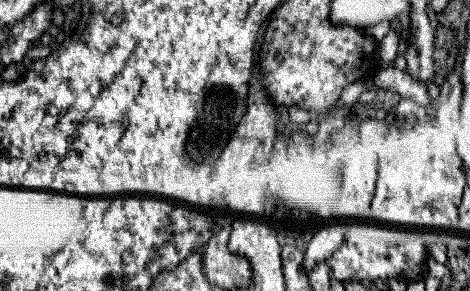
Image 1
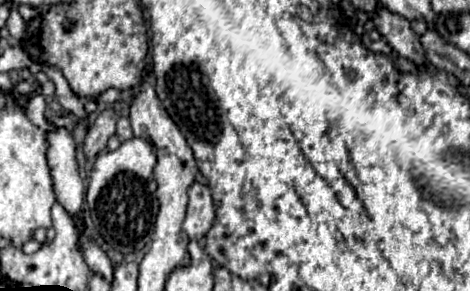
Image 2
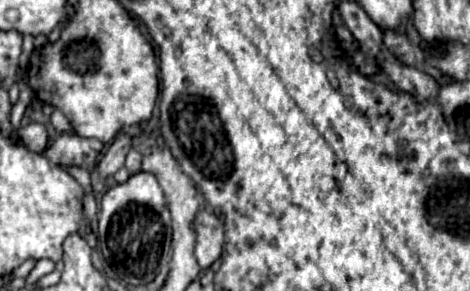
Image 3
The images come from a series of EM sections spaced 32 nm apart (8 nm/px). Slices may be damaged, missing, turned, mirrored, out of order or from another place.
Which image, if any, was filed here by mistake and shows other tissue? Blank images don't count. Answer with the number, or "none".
none

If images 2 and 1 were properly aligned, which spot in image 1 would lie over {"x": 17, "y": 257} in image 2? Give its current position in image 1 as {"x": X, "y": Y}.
{"x": 402, "y": 248}

